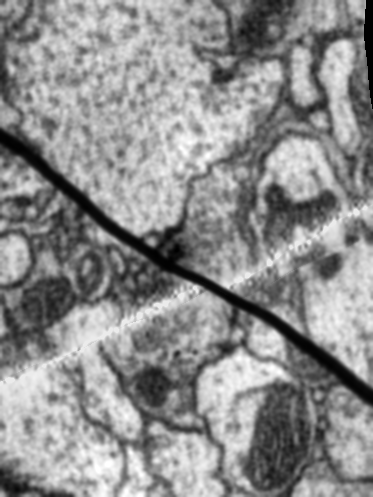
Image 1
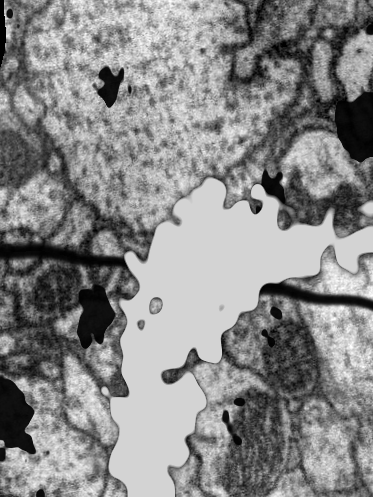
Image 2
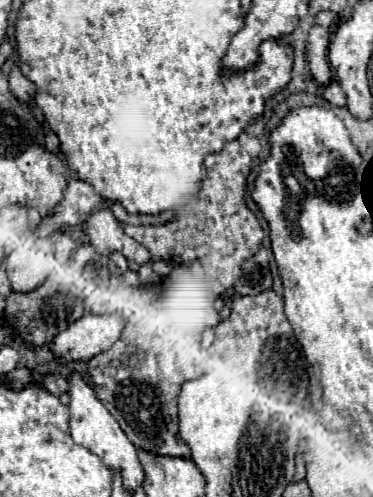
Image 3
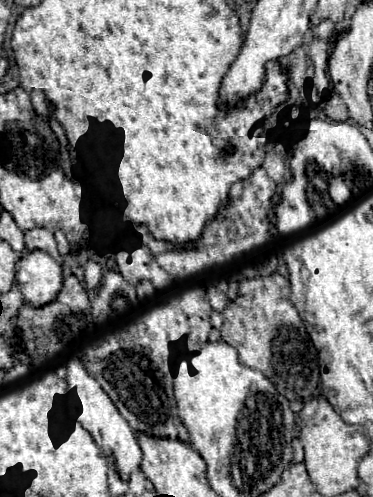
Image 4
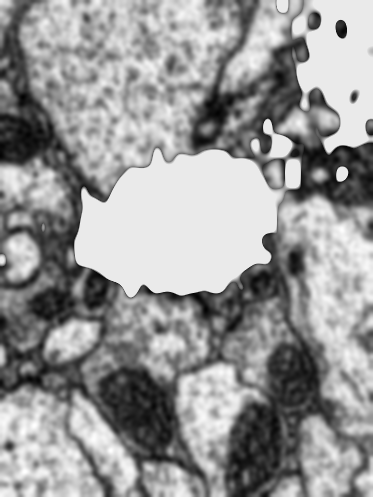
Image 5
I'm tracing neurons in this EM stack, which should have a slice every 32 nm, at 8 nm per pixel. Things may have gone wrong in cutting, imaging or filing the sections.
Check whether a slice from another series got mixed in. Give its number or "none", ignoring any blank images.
none

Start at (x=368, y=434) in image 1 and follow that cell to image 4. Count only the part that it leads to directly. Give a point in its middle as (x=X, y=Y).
(x=332, y=448)

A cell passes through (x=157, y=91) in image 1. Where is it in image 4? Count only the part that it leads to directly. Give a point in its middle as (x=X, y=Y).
(x=124, y=77)

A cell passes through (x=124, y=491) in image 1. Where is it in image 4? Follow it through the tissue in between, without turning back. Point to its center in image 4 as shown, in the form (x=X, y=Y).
(x=117, y=486)

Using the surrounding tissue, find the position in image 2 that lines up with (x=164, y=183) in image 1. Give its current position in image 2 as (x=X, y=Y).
(x=185, y=181)

